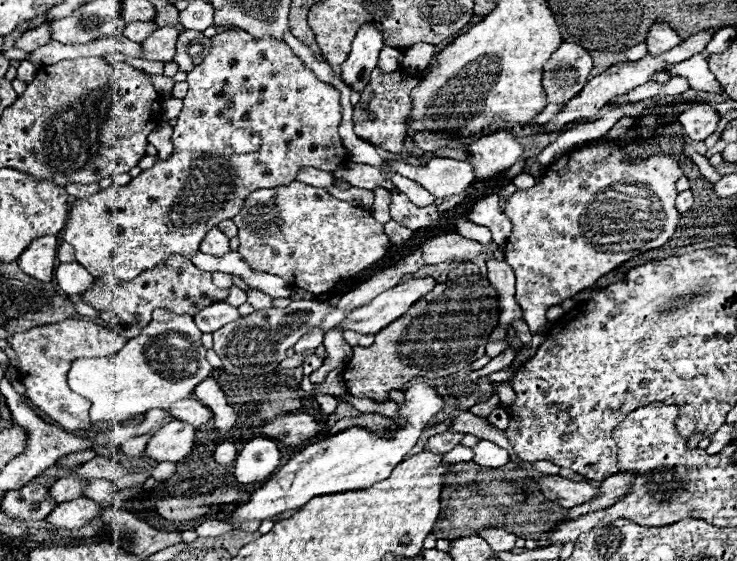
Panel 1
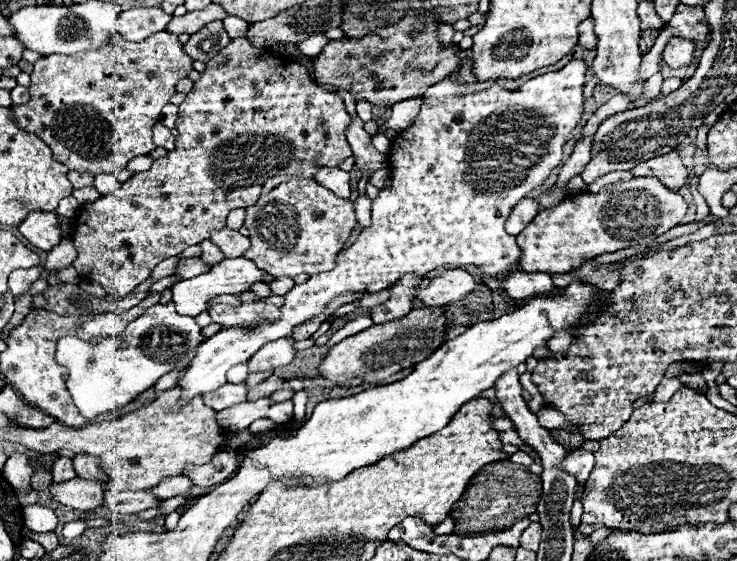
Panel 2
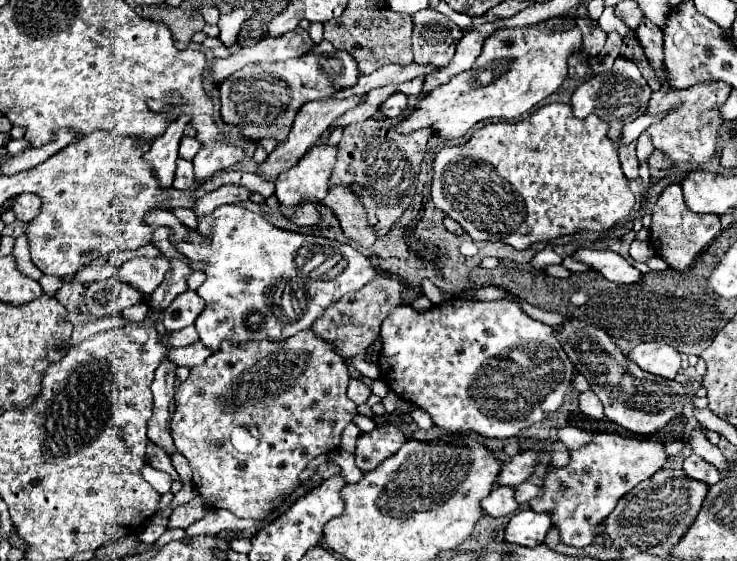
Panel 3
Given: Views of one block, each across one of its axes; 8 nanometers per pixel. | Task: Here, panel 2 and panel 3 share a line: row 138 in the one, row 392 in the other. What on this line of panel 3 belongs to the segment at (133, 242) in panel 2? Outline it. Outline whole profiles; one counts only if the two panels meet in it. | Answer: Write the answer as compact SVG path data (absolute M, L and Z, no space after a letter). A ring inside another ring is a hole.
M304 330L298 332L296 336L290 336L288 340L282 342L244 342L244 344L232 344L232 340L224 340L224 344L220 344L222 348L218 352L214 352L210 358L206 358L204 364L194 366L190 370L190 376L178 384L176 388L176 412L172 418L172 438L174 444L178 448L180 454L186 456L192 476L194 476L194 486L198 488L198 494L204 498L208 508L224 508L230 510L234 516L238 518L254 518L254 520L264 520L270 514L270 502L286 492L290 492L292 488L296 488L298 482L298 474L306 468L306 464L310 460L314 460L320 454L326 454L334 448L340 446L340 434L346 428L346 424L352 422L352 418L358 414L356 404L352 400L348 400L346 396L346 388L348 388L348 368L344 364L344 358L340 358L332 344L320 340L318 336L314 336L312 330ZM252 388L278 388L278 392L274 392L274 396L270 396L266 392L266 396L254 396Z

